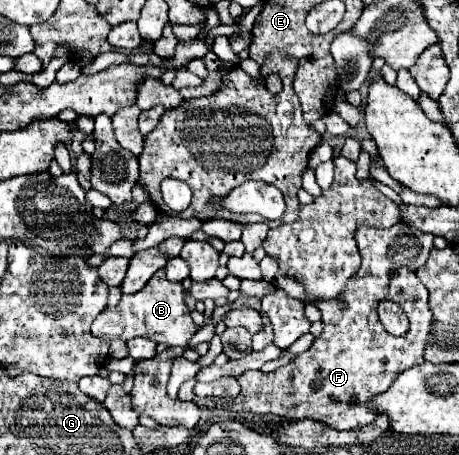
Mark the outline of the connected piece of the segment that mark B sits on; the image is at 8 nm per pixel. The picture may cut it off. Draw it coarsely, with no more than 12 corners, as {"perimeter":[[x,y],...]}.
{"perimeter":[[156,272],[92,334],[188,348],[198,328],[182,282]]}

